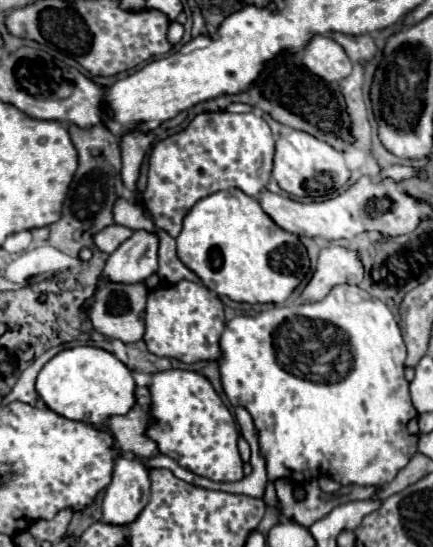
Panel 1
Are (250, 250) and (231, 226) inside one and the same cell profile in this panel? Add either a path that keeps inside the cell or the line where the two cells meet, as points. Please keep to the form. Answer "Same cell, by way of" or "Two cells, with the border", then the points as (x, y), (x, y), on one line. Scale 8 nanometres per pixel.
Same cell, by way of (236, 241)

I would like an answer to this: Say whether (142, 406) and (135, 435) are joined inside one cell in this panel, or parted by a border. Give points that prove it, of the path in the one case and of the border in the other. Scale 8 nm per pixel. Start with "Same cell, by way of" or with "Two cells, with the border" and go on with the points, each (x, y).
Same cell, by way of (143, 421)

